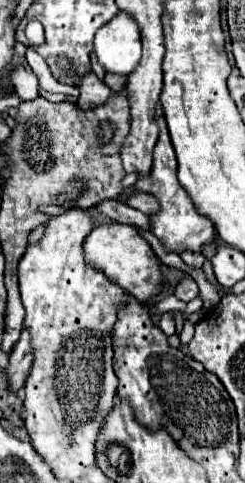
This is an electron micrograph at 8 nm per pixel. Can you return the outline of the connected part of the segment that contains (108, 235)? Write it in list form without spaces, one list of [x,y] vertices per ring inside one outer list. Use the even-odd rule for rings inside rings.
[[[126,224],[96,226],[84,242],[84,254],[88,264],[100,268],[110,282],[118,284],[140,302],[148,302],[152,296],[160,294],[162,290],[160,262],[154,256],[150,244],[140,236],[140,232],[134,226],[126,226]]]

